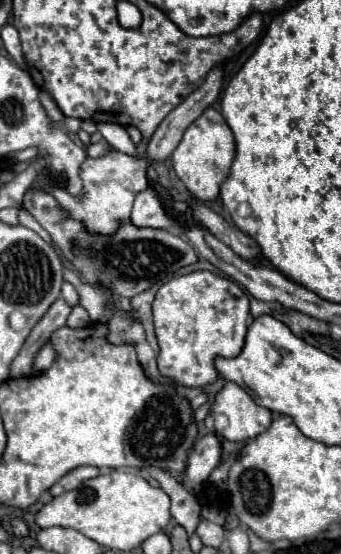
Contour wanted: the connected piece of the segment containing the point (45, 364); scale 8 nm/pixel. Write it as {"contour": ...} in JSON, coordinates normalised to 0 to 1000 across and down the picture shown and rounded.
{"contour":[[[150,621],[126,625],[126,628],[114,632],[114,639],[103,643],[103,650],[97,650],[97,671],[114,675],[114,671],[138,668],[155,650],[161,650],[161,632],[150,632]]]}

